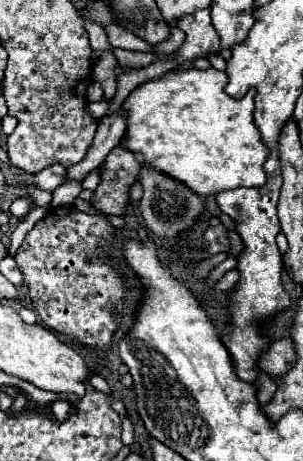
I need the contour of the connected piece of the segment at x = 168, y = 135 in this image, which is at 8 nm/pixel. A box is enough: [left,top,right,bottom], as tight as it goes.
[124,68,266,196]

